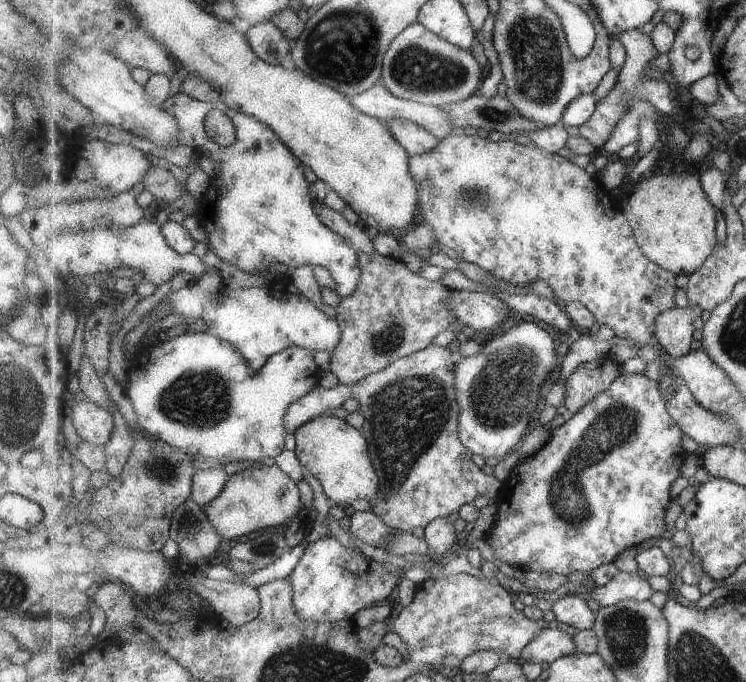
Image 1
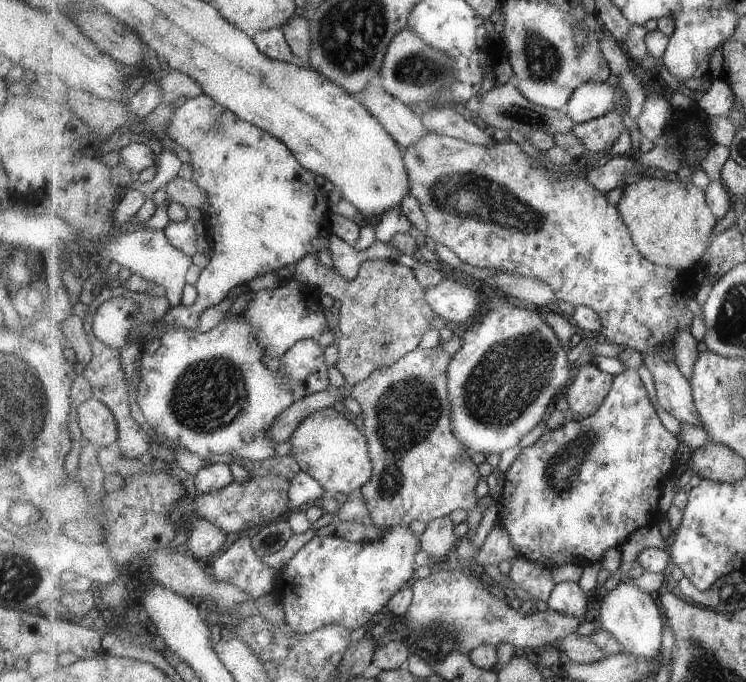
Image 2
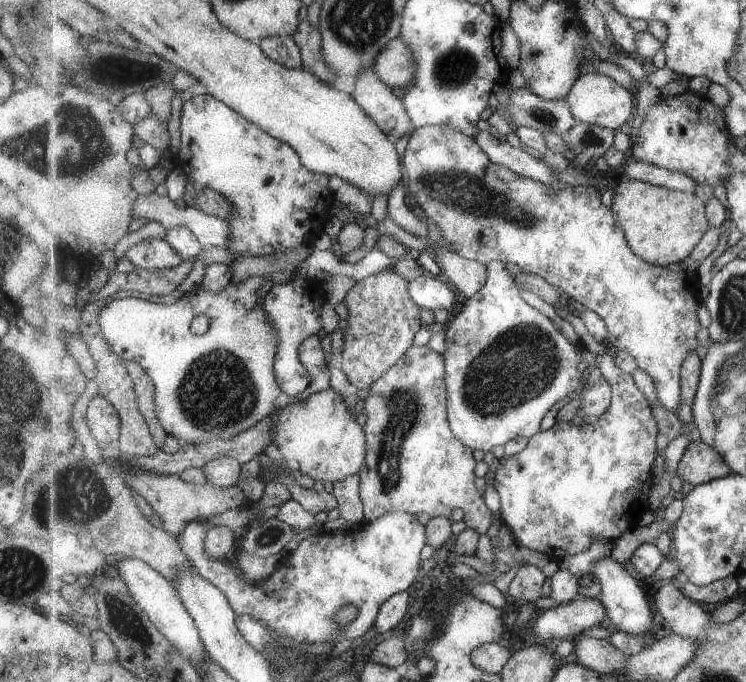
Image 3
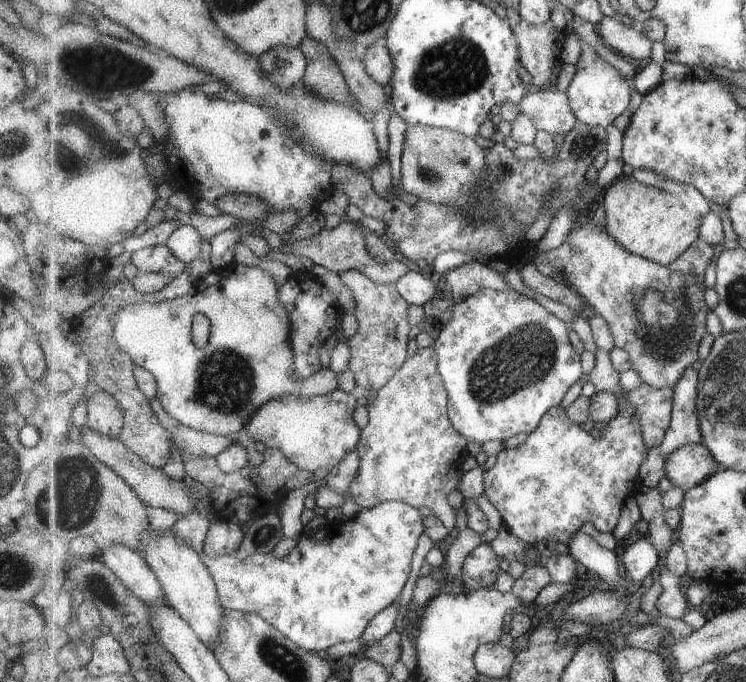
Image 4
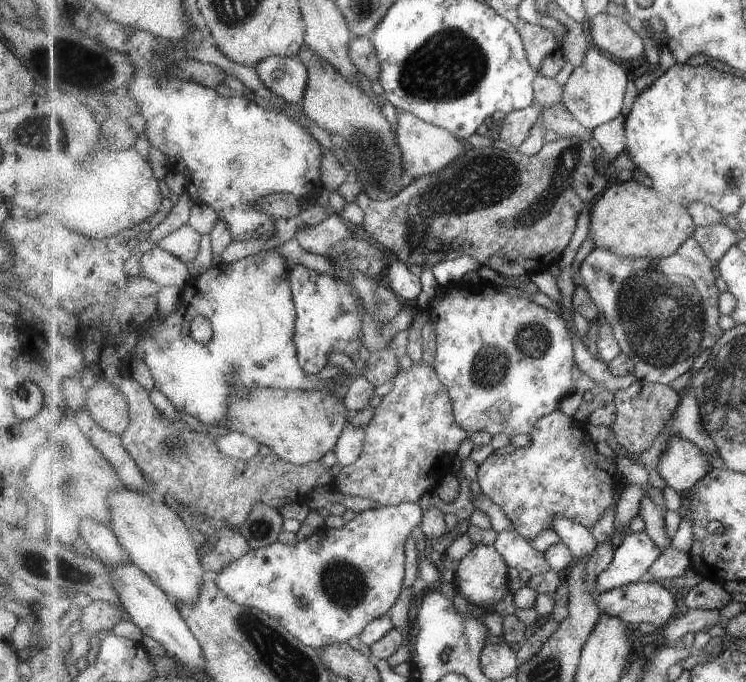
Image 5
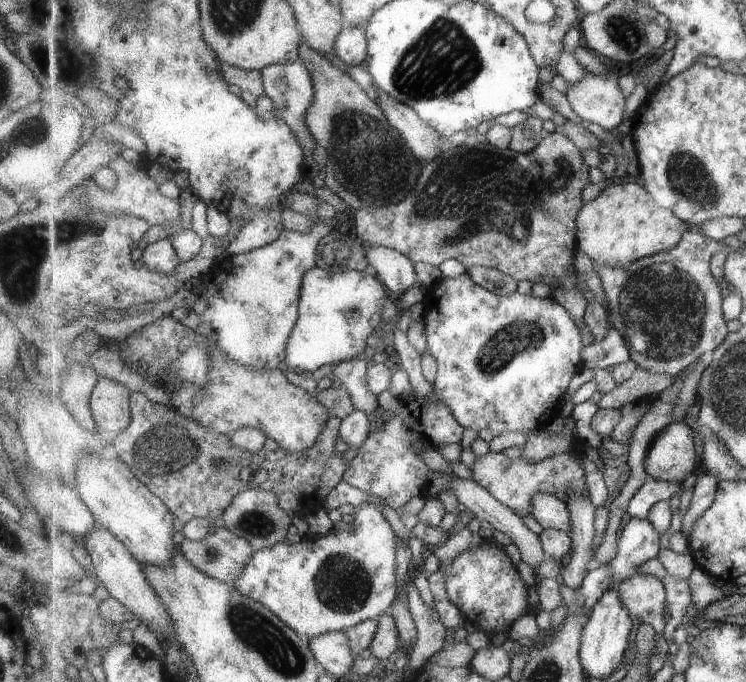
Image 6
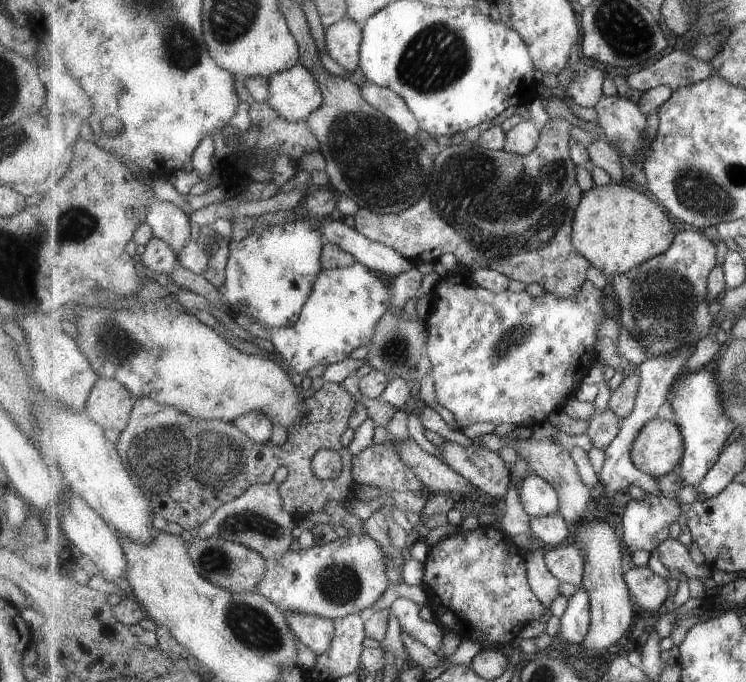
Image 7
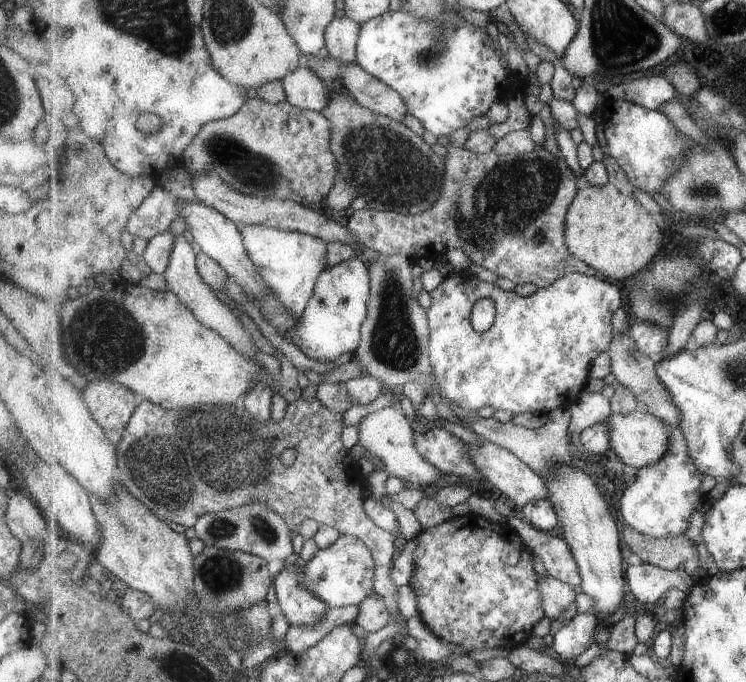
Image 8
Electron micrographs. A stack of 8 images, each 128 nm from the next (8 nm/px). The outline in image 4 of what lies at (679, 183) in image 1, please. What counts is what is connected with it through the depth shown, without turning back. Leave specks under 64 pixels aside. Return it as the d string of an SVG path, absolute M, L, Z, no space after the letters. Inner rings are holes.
M633 177L617 179L608 188L603 202L607 232L633 254L668 265L700 238L703 216L686 207L679 197L637 182Z

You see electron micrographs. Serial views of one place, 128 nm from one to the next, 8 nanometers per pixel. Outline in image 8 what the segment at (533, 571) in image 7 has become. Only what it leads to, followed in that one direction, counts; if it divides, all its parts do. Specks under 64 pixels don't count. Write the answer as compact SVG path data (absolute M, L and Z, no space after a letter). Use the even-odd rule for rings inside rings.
M550 575L539 578L539 584L544 612L551 621L559 618L577 598L577 592L573 587Z

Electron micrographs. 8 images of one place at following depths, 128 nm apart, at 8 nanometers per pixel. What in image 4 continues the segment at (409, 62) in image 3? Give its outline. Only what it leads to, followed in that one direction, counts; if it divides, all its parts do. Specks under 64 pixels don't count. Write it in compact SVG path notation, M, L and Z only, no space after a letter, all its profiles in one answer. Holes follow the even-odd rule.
M381 38L377 40L372 47L365 49L365 68L369 72L369 76L382 84L384 87L389 85L393 72L395 72L395 62L391 56L389 46Z

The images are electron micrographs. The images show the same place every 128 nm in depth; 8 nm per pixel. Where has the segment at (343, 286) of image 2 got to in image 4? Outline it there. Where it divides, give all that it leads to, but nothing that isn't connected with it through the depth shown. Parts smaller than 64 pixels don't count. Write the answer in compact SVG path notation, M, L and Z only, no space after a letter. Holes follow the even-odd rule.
M359 271L340 274L356 303L354 315L358 320L356 335L348 340L350 359L348 368L353 371L360 390L372 389L376 393L396 375L409 358L409 301L401 296L396 284L377 284Z

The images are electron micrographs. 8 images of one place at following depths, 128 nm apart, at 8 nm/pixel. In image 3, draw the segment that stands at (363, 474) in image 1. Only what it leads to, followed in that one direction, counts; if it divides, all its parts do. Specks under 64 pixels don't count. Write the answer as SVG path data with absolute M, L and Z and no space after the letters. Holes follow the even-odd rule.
M333 388L317 392L307 400L289 404L269 416L277 422L272 444L279 450L282 460L297 461L299 470L306 476L334 485L360 474L365 466L368 439L364 426L355 420L355 415L354 409Z

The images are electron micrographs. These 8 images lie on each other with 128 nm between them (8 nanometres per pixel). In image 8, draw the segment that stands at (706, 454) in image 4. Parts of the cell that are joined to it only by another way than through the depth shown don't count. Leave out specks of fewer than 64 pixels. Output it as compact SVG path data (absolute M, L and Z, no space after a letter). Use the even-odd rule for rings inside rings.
M643 409L629 415L612 414L607 424L611 430L611 449L625 465L639 470L656 464L669 453L675 428Z

